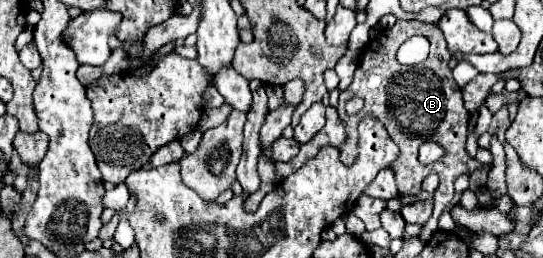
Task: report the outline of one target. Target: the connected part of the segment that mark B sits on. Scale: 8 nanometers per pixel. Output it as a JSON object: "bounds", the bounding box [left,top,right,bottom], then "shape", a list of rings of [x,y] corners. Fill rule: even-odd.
{"bounds":[338,20,492,242],"shape":[[[396,20],[396,24],[392,28],[380,30],[376,34],[376,38],[370,40],[370,44],[366,46],[366,50],[360,56],[352,84],[340,92],[340,102],[338,102],[338,116],[346,128],[346,142],[338,148],[340,160],[344,164],[352,164],[356,158],[358,122],[366,116],[374,116],[386,126],[390,138],[400,148],[400,156],[390,164],[396,172],[396,182],[398,182],[400,194],[418,194],[422,190],[420,186],[428,174],[440,176],[440,186],[434,192],[432,218],[422,226],[422,230],[418,234],[418,238],[422,238],[422,242],[428,242],[430,236],[438,230],[438,216],[450,204],[450,200],[454,196],[454,180],[466,172],[476,172],[480,168],[488,168],[488,170],[492,168],[492,164],[480,164],[474,156],[470,156],[466,152],[470,112],[464,108],[462,90],[454,82],[452,70],[448,68],[450,58],[452,56],[446,50],[446,40],[442,36],[442,30],[436,24],[424,24],[418,20],[410,20],[410,22]],[[414,34],[422,34],[428,38],[430,56],[422,64],[402,66],[396,62],[396,50],[404,40],[408,40]],[[354,96],[360,96],[364,100],[364,108],[356,116],[348,116],[344,112],[344,106]],[[428,140],[434,140],[440,146],[444,146],[448,154],[440,162],[424,166],[418,162],[418,146]]]}

